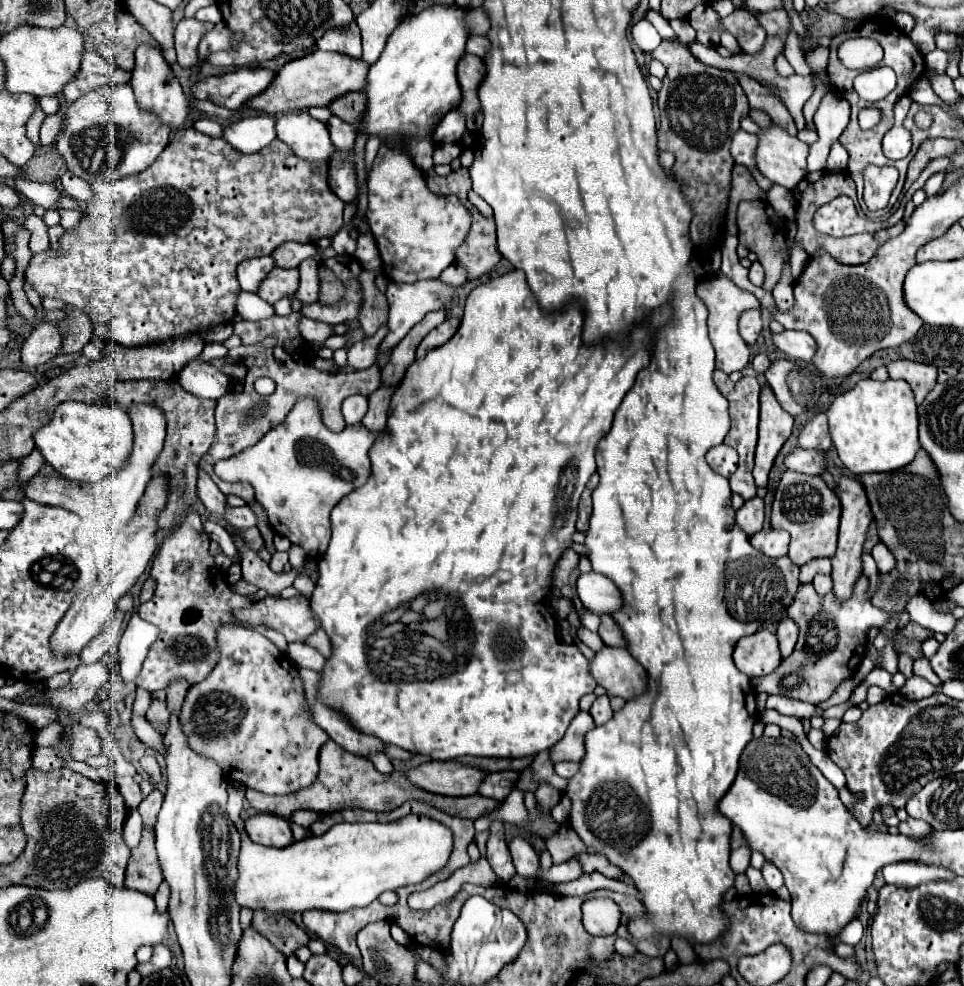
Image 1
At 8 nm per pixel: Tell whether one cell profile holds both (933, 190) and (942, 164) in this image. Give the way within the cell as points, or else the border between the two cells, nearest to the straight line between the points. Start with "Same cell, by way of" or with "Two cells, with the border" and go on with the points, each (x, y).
Two cells, with the border (922, 189), (922, 187), (926, 185), (926, 181), (928, 181), (928, 179), (930, 179), (932, 175), (941, 172), (945, 174)

